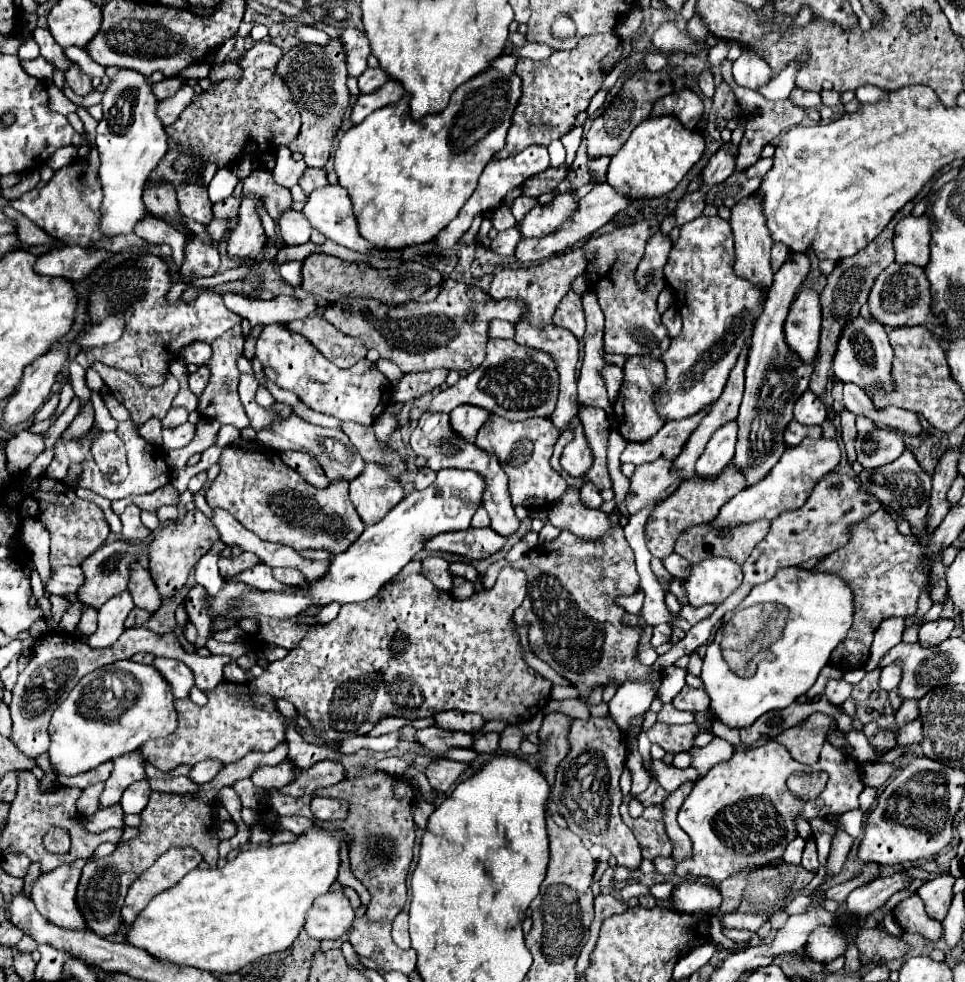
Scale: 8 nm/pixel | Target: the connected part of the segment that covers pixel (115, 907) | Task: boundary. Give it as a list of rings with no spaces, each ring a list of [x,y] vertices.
[[[281,743],[279,747],[275,747],[269,753],[249,753],[243,759],[223,767],[219,771],[219,777],[215,777],[211,783],[199,785],[199,789],[195,793],[177,795],[177,793],[153,791],[147,807],[141,811],[141,823],[137,827],[139,835],[129,841],[121,841],[117,845],[117,849],[107,857],[89,859],[83,867],[83,875],[79,879],[75,899],[77,899],[77,907],[79,907],[87,927],[101,937],[115,933],[121,927],[119,911],[123,907],[123,899],[127,895],[129,885],[137,879],[137,875],[141,875],[145,869],[149,869],[159,855],[163,855],[165,851],[169,851],[173,847],[193,847],[199,853],[203,853],[203,861],[209,867],[215,867],[219,861],[219,853],[217,853],[219,837],[217,837],[217,825],[211,817],[213,815],[211,811],[213,811],[213,805],[217,803],[217,793],[223,787],[233,785],[239,779],[251,777],[253,771],[259,767],[279,765],[285,757],[287,757],[287,743]]]

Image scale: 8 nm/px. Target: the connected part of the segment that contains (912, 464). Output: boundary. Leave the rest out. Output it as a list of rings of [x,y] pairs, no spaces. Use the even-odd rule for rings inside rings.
[[[903,451],[899,459],[895,459],[889,465],[883,465],[879,469],[863,469],[861,485],[875,495],[883,505],[891,507],[895,513],[905,517],[913,529],[927,529],[927,509],[929,509],[929,493],[931,493],[931,477],[923,471],[923,467],[917,463],[915,455],[911,451]]]

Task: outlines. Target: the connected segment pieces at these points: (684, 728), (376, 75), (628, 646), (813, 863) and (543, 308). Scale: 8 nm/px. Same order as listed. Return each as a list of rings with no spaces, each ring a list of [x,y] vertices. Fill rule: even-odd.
[[[655,723],[649,731],[647,737],[651,739],[651,743],[657,743],[659,747],[665,749],[665,753],[681,753],[681,751],[689,751],[693,747],[693,739],[695,735],[699,735],[701,731],[707,731],[703,725],[675,725],[669,727],[665,723]]]
[[[367,69],[361,77],[359,77],[359,93],[373,93],[375,89],[379,89],[383,83],[387,81],[387,73],[383,73],[383,69]]]
[[[613,429],[607,447],[607,463],[613,481],[611,489],[615,491],[615,509],[609,513],[611,523],[617,525],[615,531],[611,531],[611,535],[603,535],[599,543],[587,543],[587,539],[571,535],[571,531],[561,531],[555,541],[537,545],[537,549],[527,551],[525,557],[513,563],[513,567],[527,573],[529,581],[527,597],[513,613],[513,621],[519,627],[527,627],[535,655],[567,677],[581,691],[581,701],[588,698],[595,685],[607,683],[609,679],[615,679],[617,683],[651,681],[655,687],[661,685],[661,673],[651,673],[651,667],[641,665],[635,657],[641,631],[621,623],[625,609],[615,603],[615,597],[631,595],[639,589],[635,555],[619,525],[621,503],[629,491],[629,479],[619,471],[619,455],[625,445],[627,441],[617,429]]]
[[[809,837],[805,841],[805,849],[803,849],[803,859],[801,859],[803,867],[805,869],[811,869],[811,871],[817,871],[819,869],[819,861],[817,861],[817,851],[815,851],[815,839]]]
[[[575,247],[569,253],[551,257],[549,261],[541,263],[541,265],[533,265],[533,267],[521,267],[521,269],[505,269],[505,271],[497,271],[491,283],[491,295],[495,299],[505,299],[505,297],[521,297],[527,303],[527,317],[525,321],[515,325],[515,343],[531,347],[531,349],[539,349],[539,351],[547,351],[557,367],[559,367],[559,396],[557,407],[551,415],[553,423],[557,429],[565,429],[569,425],[569,421],[577,415],[579,405],[577,405],[577,381],[575,381],[575,367],[577,367],[577,353],[579,353],[579,343],[577,337],[563,329],[563,327],[555,327],[551,323],[551,315],[557,307],[557,303],[563,299],[563,295],[571,289],[573,281],[585,271],[587,261],[583,257],[583,251],[579,247]]]

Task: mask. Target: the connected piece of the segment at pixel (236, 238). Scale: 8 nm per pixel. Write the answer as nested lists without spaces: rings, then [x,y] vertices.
[[[247,195],[241,203],[237,225],[227,237],[227,255],[231,259],[257,259],[265,247],[265,231],[255,213],[257,203],[261,203],[257,195]]]

